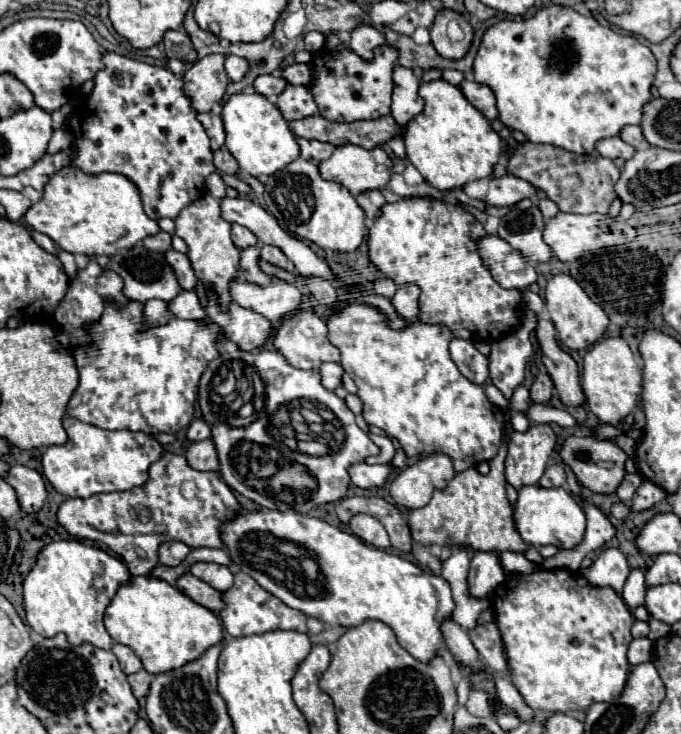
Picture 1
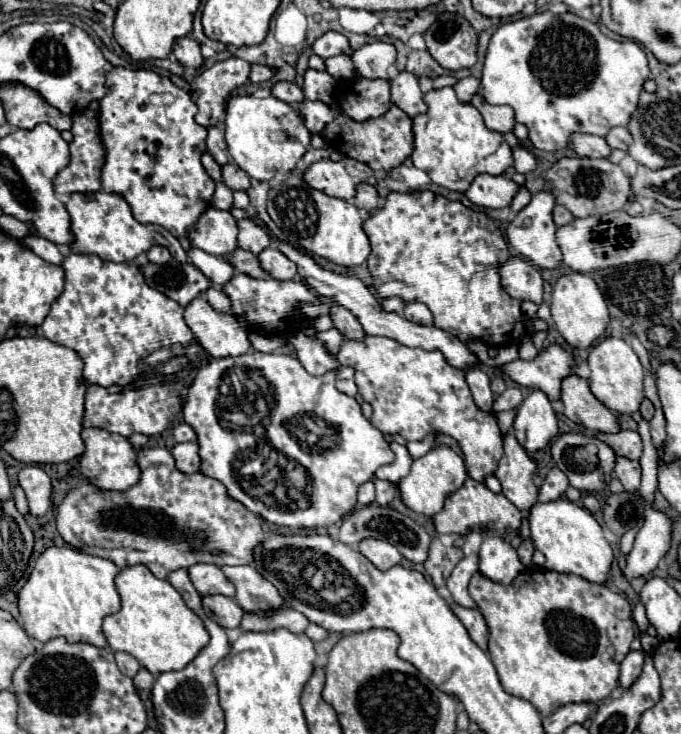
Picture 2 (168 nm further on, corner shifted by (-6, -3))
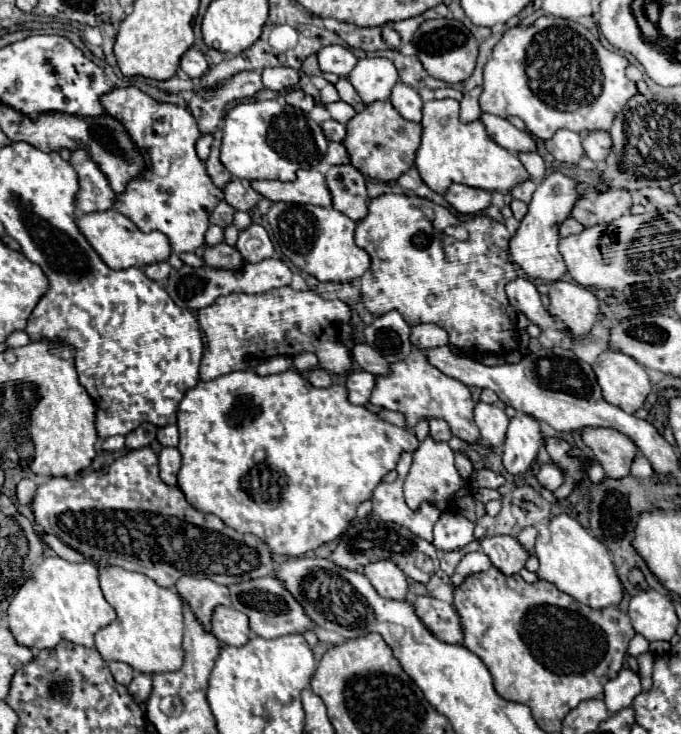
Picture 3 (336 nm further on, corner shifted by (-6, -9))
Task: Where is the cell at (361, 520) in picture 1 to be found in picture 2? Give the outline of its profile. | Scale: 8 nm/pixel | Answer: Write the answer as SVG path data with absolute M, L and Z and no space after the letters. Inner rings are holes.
M365 539L359 543L359 551L381 571L391 569L393 565L401 563L401 553L387 541L379 541L379 539Z

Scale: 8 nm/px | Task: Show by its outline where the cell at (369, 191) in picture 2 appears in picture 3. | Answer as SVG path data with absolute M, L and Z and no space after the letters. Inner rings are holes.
M331 165L325 173L329 191L333 195L333 209L345 213L353 221L367 217L367 189L365 177L353 165Z

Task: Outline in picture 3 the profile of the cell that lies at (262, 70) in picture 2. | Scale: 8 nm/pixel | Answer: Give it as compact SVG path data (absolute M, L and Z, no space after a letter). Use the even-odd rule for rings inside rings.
M269 67L263 71L263 85L273 91L287 91L299 81L299 73L291 67Z

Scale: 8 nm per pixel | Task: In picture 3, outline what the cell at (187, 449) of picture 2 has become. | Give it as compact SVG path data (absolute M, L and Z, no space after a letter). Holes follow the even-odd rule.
M163 447L159 453L159 469L161 479L169 485L177 485L177 473L181 469L181 453L175 447Z

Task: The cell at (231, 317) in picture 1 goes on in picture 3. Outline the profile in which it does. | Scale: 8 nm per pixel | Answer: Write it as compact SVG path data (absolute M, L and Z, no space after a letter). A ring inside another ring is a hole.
M115 209L107 211L93 211L77 217L77 227L85 235L85 239L91 243L91 247L97 251L97 255L111 267L111 269L127 269L127 267L143 267L149 263L165 261L171 255L169 239L161 235L161 231L141 233L131 219L127 219L123 213Z

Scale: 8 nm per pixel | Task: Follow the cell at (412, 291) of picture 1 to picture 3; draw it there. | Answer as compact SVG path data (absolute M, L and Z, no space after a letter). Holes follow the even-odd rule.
M417 323L411 327L411 343L417 349L429 349L429 347L441 347L449 345L447 341L447 331L431 325L431 323Z

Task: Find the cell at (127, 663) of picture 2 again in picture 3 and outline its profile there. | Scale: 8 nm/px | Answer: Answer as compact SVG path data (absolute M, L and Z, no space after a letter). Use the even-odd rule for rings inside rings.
M111 661L111 663L109 663L109 669L111 669L113 677L117 679L117 683L121 683L121 685L129 685L129 683L133 681L135 671L133 671L131 665L121 663L121 661Z

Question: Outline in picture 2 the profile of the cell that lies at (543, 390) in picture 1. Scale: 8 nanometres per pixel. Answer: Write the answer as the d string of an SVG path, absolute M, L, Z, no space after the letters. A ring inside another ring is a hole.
M531 391L517 407L513 435L527 453L545 449L557 437L557 417L541 391Z

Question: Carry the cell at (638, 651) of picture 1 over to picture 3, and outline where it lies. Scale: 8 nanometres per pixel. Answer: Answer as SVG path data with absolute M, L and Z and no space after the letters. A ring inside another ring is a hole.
M625 667L619 671L615 679L611 679L605 685L605 705L611 713L617 713L633 703L633 699L641 693L641 681L639 675Z

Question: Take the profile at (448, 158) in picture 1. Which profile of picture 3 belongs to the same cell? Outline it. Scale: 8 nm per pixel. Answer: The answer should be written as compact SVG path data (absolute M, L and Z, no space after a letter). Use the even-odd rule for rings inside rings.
M433 99L423 103L423 121L421 121L421 145L417 149L415 167L435 193L445 193L453 183L463 183L477 189L509 193L517 183L529 179L529 173L517 159L517 155L505 151L501 145L489 139L481 121L461 123L459 121L459 103L455 99Z

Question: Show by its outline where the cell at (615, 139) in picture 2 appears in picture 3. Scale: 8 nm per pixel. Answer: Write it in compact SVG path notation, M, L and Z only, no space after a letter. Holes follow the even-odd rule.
M607 131L589 133L583 137L583 143L585 143L585 155L595 163L603 163L613 149L613 139Z

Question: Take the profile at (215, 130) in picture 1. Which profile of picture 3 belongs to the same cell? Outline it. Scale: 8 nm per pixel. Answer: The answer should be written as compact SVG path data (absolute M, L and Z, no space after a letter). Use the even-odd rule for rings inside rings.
M213 147L213 149L211 149L211 155L209 155L209 159L205 161L205 165L207 165L209 177L213 179L213 183L215 183L217 187L223 189L225 183L231 181L231 173L225 169L225 165L223 165L221 159L219 159L219 147Z

